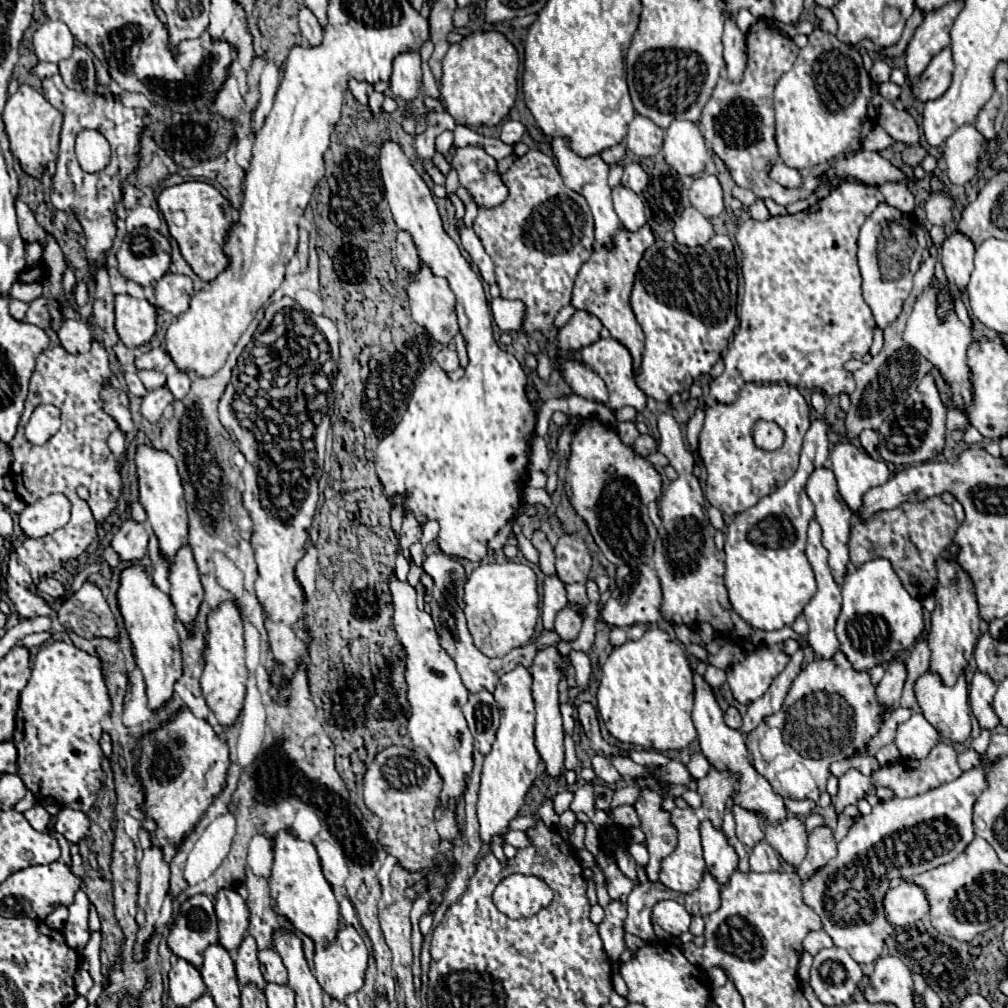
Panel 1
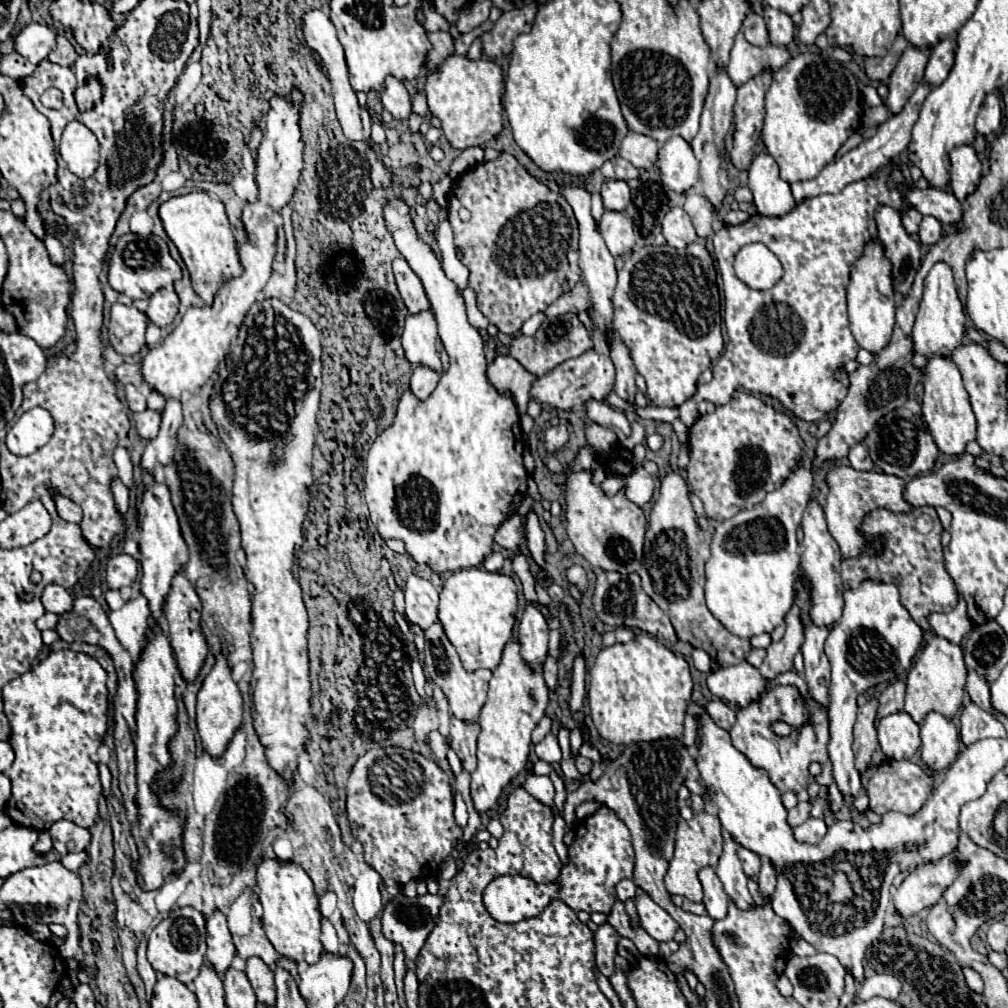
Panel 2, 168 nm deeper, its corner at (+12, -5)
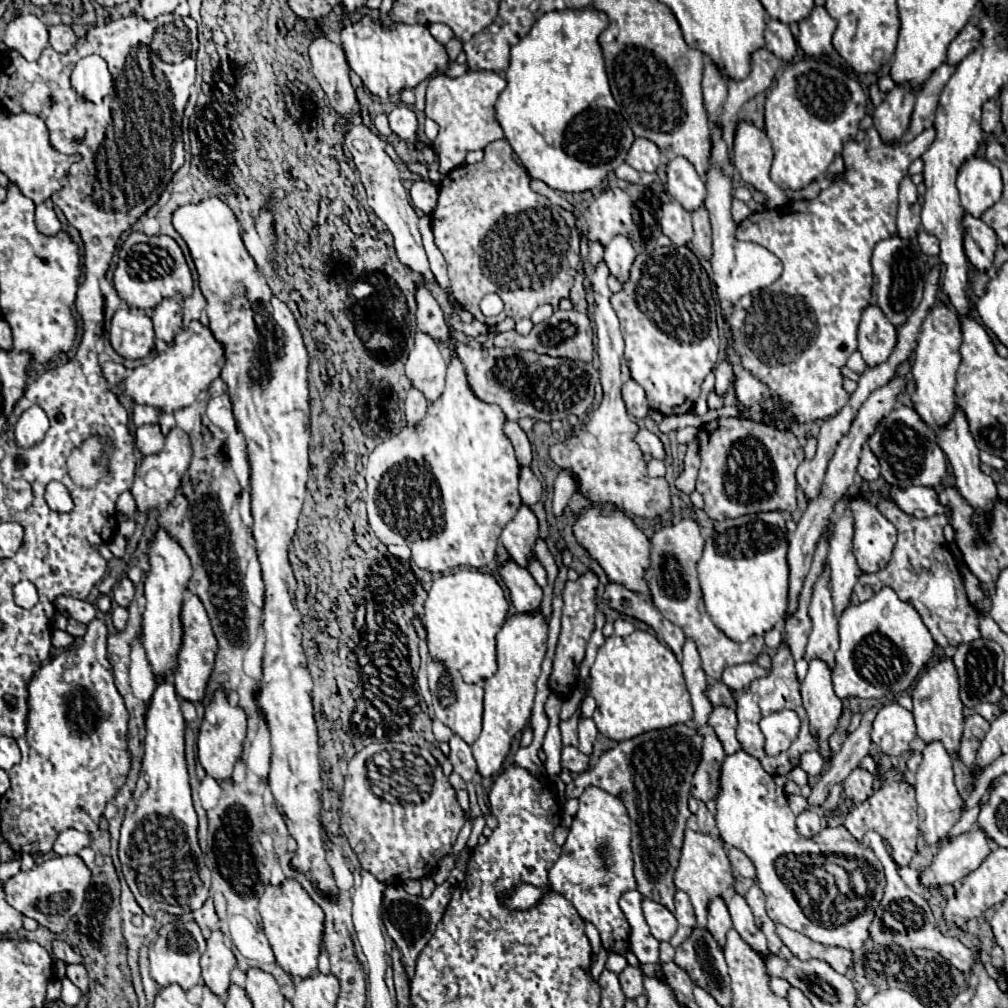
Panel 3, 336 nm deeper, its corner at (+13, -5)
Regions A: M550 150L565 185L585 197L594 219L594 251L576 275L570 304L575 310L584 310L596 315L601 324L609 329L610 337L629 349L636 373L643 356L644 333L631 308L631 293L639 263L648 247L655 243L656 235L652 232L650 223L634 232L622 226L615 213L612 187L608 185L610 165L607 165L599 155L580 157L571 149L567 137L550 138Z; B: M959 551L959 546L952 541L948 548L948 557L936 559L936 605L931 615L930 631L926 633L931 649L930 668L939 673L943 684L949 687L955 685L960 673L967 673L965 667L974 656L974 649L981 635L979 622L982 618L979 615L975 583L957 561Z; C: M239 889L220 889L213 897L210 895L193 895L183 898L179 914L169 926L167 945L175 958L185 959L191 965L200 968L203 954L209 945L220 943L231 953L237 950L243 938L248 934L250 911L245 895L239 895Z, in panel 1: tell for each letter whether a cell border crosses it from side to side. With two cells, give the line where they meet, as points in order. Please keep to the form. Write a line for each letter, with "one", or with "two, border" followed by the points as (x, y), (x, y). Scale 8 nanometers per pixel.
A: two, border (621, 226), (607, 244), (594, 248)
B: one
C: two, border (213, 897), (213, 910), (217, 921), (219, 941)

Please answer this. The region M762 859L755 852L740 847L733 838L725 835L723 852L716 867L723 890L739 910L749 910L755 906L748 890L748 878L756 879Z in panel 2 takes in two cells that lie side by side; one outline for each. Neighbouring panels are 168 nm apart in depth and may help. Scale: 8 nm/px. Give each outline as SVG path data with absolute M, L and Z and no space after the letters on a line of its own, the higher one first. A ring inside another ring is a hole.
M725 835L723 852L716 867L719 881L723 883L723 890L739 910L749 910L755 906L752 895L748 890L748 876L743 873L741 861L737 857L737 844L733 838Z
M743 847L737 850L737 857L739 857L739 861L741 861L743 873L745 873L748 878L756 879L761 869L762 859L759 858L755 852L751 852L751 850Z

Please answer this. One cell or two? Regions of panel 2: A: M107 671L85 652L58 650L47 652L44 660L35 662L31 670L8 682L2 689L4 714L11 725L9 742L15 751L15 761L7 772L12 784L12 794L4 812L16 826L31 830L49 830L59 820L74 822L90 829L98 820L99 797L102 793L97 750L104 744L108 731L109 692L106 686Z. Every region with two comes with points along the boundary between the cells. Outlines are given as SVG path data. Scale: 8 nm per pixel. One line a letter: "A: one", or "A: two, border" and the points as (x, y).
A: one

